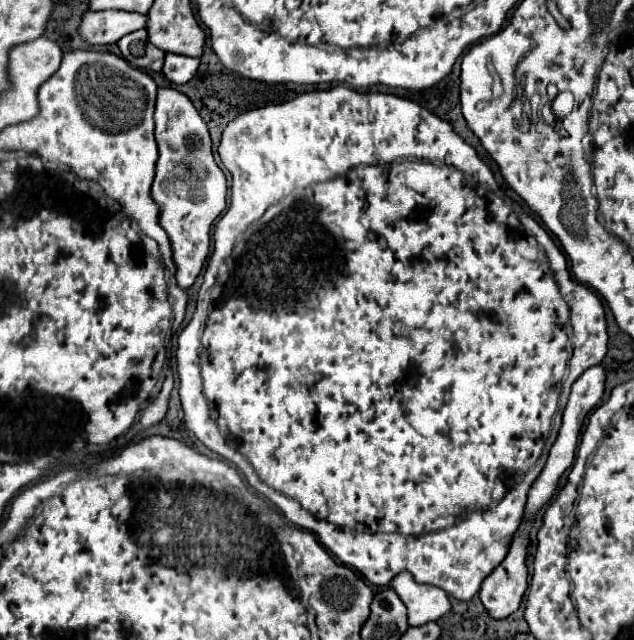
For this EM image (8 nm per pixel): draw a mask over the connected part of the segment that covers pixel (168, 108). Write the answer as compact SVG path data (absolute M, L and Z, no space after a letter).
M159 88L155 106L155 140L159 144L153 200L161 208L161 226L173 246L177 284L189 288L203 268L211 246L211 224L227 206L227 180L211 154L211 138L191 100L173 90Z

